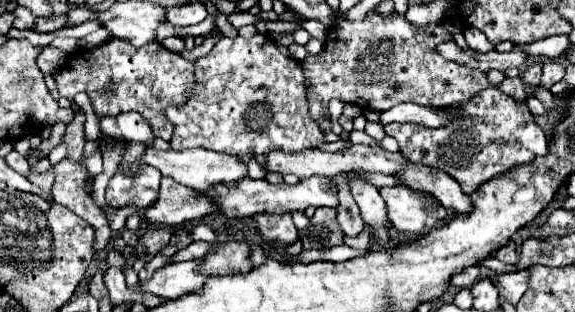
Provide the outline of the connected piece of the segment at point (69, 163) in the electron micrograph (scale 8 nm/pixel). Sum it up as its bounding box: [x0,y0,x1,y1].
[47,157,111,251]

